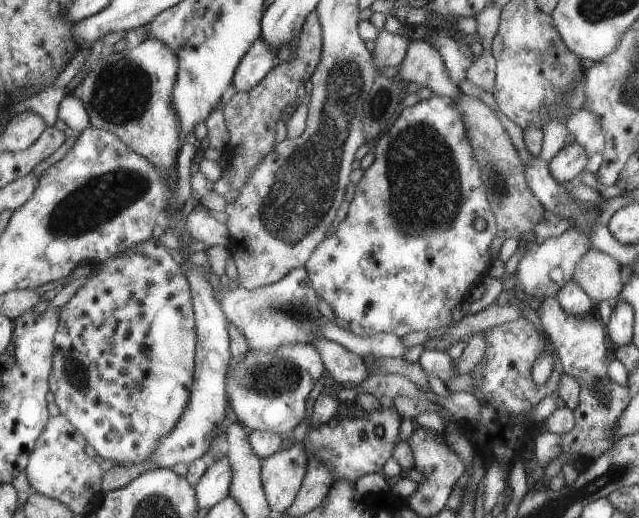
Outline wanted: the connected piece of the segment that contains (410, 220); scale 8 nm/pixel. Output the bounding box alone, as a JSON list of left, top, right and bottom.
[305,93,496,338]

